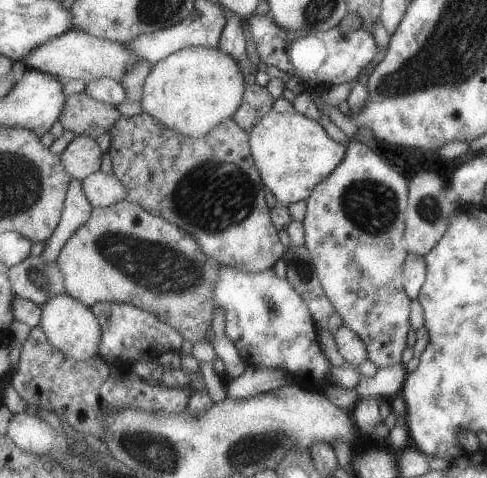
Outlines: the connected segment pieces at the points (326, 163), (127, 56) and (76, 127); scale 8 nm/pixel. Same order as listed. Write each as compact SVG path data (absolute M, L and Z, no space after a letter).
M272 109L256 122L249 134L250 152L266 191L271 192L279 204L288 206L305 201L313 188L344 160L347 150L344 144L334 141L319 122L296 112L283 115Z
M70 29L66 34L62 34L58 38L52 38L46 44L28 52L28 56L24 58L23 63L26 68L51 74L59 81L63 81L64 84L74 79L84 80L88 83L99 78L112 78L112 80L122 84L122 78L124 78L126 70L138 60L144 60L144 58L138 58L130 48L126 48L126 43L102 40L90 36L82 30Z
M78 93L66 99L59 121L66 132L96 139L108 132L122 115L116 106L94 100L86 93Z

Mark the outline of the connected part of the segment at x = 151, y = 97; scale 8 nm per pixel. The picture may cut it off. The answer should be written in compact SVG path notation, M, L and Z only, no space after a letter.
M186 47L151 66L142 95L143 112L178 134L200 138L240 108L247 83L238 62L219 48Z

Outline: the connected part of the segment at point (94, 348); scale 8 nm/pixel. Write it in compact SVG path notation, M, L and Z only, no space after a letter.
M69 294L52 296L42 307L42 320L40 328L44 330L48 342L63 352L66 356L74 360L88 360L88 358L98 357L98 346L100 346L100 336L102 328L94 312L79 300L72 298Z

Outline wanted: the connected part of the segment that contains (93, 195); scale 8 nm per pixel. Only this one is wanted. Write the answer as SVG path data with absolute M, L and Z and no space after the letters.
M101 170L82 180L82 190L93 208L112 206L126 199L126 194L129 194L129 190L113 172L104 174Z

